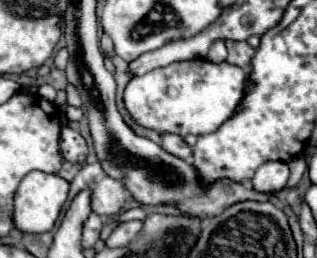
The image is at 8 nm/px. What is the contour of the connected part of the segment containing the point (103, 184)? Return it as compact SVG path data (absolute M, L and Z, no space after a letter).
M101 177L91 189L91 209L101 217L115 217L125 203L127 191L113 177Z

